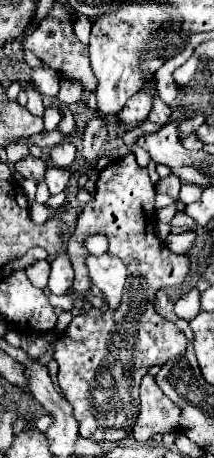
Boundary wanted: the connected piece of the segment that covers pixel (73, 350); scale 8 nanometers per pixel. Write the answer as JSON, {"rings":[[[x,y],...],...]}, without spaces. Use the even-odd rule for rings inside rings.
{"rings":[[[129,152],[109,164],[97,180],[95,198],[83,208],[77,226],[67,242],[67,252],[75,268],[75,282],[85,284],[83,240],[89,234],[103,232],[109,240],[109,254],[119,256],[127,270],[127,286],[123,302],[115,314],[91,308],[71,320],[65,334],[55,344],[55,360],[59,364],[59,388],[65,400],[73,406],[73,416],[79,422],[79,434],[93,442],[115,442],[131,434],[139,406],[139,382],[149,366],[165,364],[169,358],[185,352],[185,334],[169,320],[161,318],[155,308],[155,292],[163,286],[175,286],[189,272],[189,258],[171,252],[155,236],[155,186],[149,180],[147,168],[139,166],[135,154]]]}

